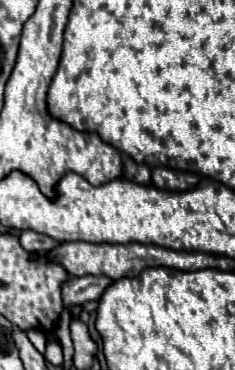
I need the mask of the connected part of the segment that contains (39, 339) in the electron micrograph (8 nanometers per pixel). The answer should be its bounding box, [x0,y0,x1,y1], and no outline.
[27,329,47,353]

